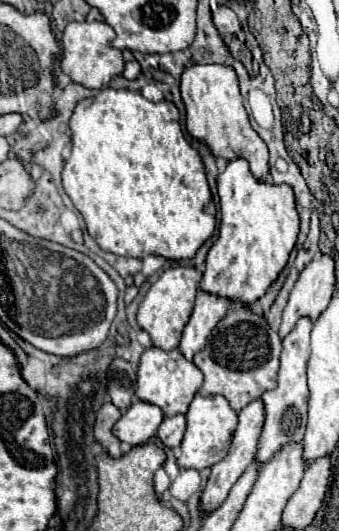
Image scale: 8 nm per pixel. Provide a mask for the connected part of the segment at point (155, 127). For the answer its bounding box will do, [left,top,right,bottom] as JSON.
[62,87,216,261]

